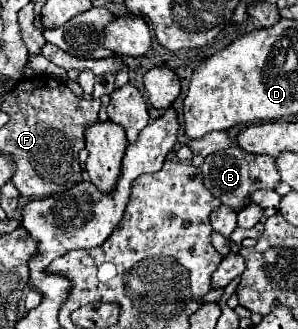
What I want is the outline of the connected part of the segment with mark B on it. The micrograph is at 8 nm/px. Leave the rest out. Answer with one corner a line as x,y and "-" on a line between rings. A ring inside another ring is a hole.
231,146
227,150
215,152
211,156
205,158
205,162
201,164
201,178
205,188
221,200
221,204
225,204
227,208
233,210
241,210
247,204
251,204
249,196
255,190
265,190
265,188
277,188
281,184
275,160
271,156
257,156
257,154
247,154
245,150
241,150
239,146

